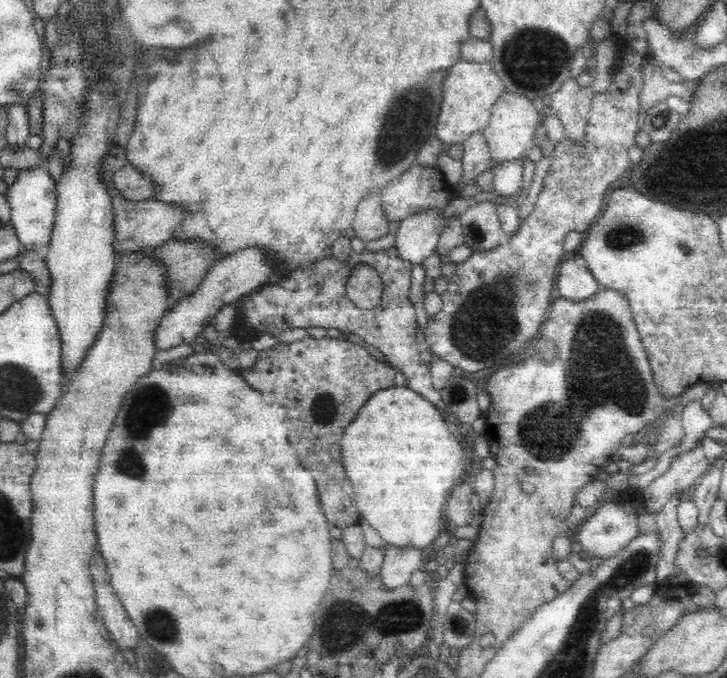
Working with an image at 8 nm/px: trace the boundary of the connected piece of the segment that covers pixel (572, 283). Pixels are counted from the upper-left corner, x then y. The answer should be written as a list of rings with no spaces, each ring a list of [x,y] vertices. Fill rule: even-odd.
[[[560,261],[553,280],[553,298],[582,302],[600,287],[585,266],[578,261]]]

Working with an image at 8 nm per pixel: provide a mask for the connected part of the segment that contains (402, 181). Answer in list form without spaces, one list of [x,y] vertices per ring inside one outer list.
[[[413,163],[402,175],[390,182],[379,194],[379,214],[383,222],[391,225],[402,223],[408,216],[422,214],[422,212],[435,211],[438,215],[445,215],[449,212],[451,201],[460,198],[458,193],[459,184],[448,182],[444,172],[438,164],[431,167],[420,166]]]

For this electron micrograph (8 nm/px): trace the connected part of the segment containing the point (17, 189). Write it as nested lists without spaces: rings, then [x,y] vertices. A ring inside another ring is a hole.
[[[32,168],[21,171],[12,186],[9,186],[6,197],[10,203],[10,222],[13,235],[19,242],[21,250],[29,251],[38,246],[48,245],[55,222],[57,191],[52,177],[42,169]]]

